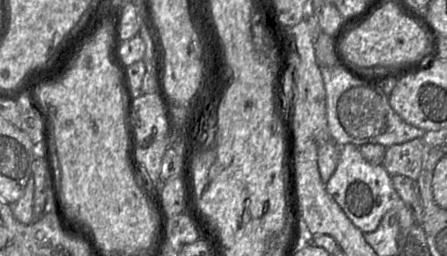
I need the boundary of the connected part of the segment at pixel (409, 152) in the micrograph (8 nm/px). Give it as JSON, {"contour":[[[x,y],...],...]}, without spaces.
{"contour":[[[421,138],[386,147],[383,167],[390,175],[418,179],[422,168],[423,142]]]}

